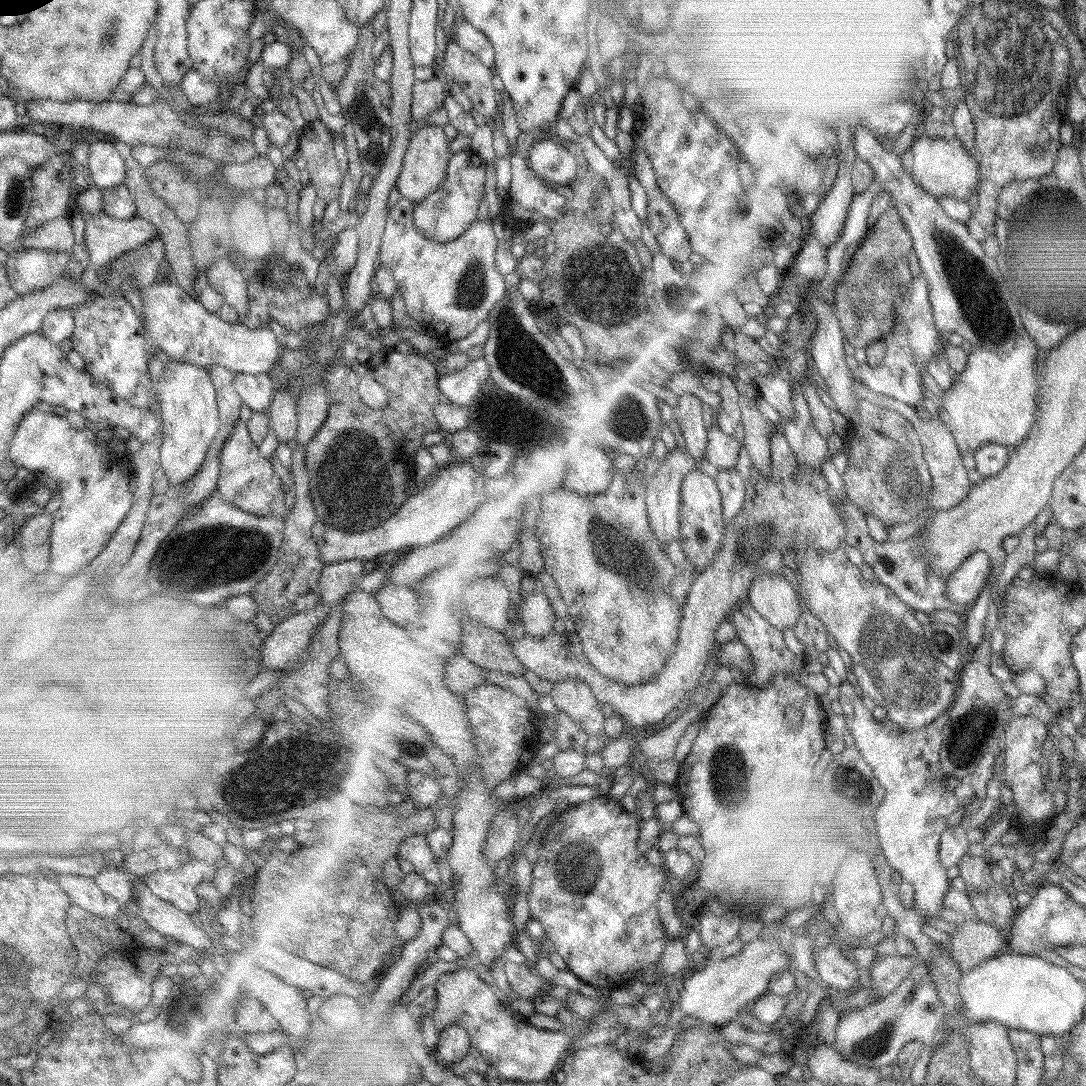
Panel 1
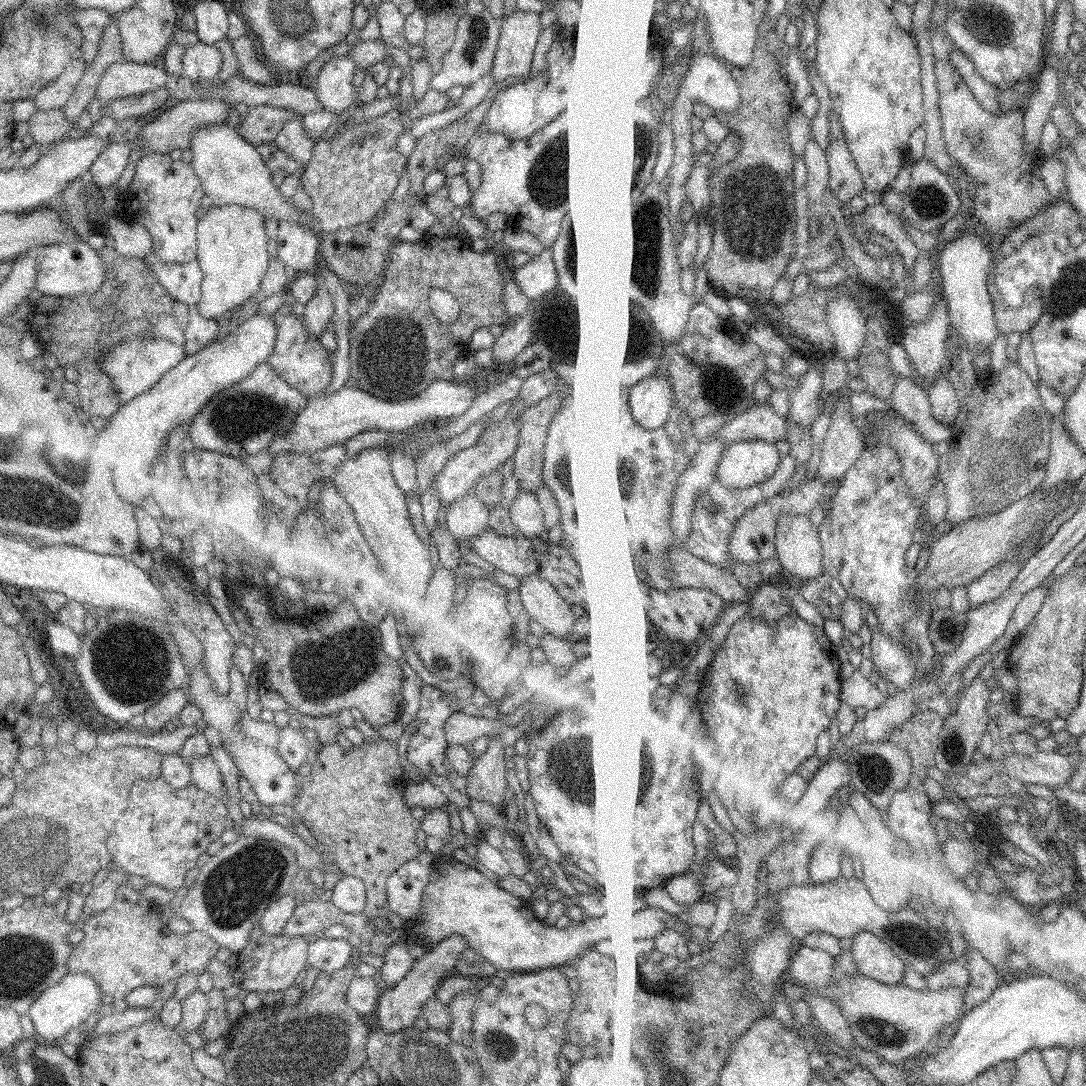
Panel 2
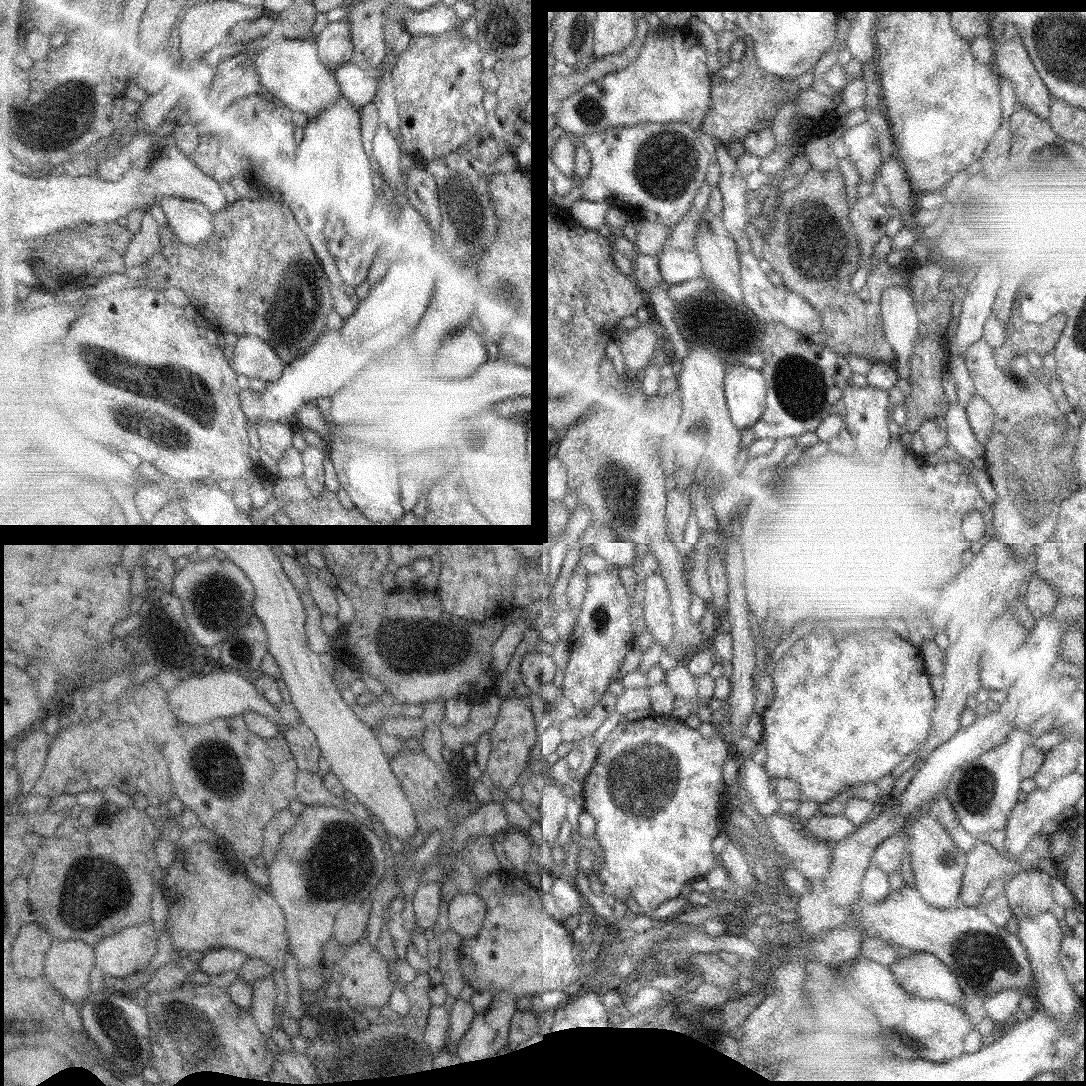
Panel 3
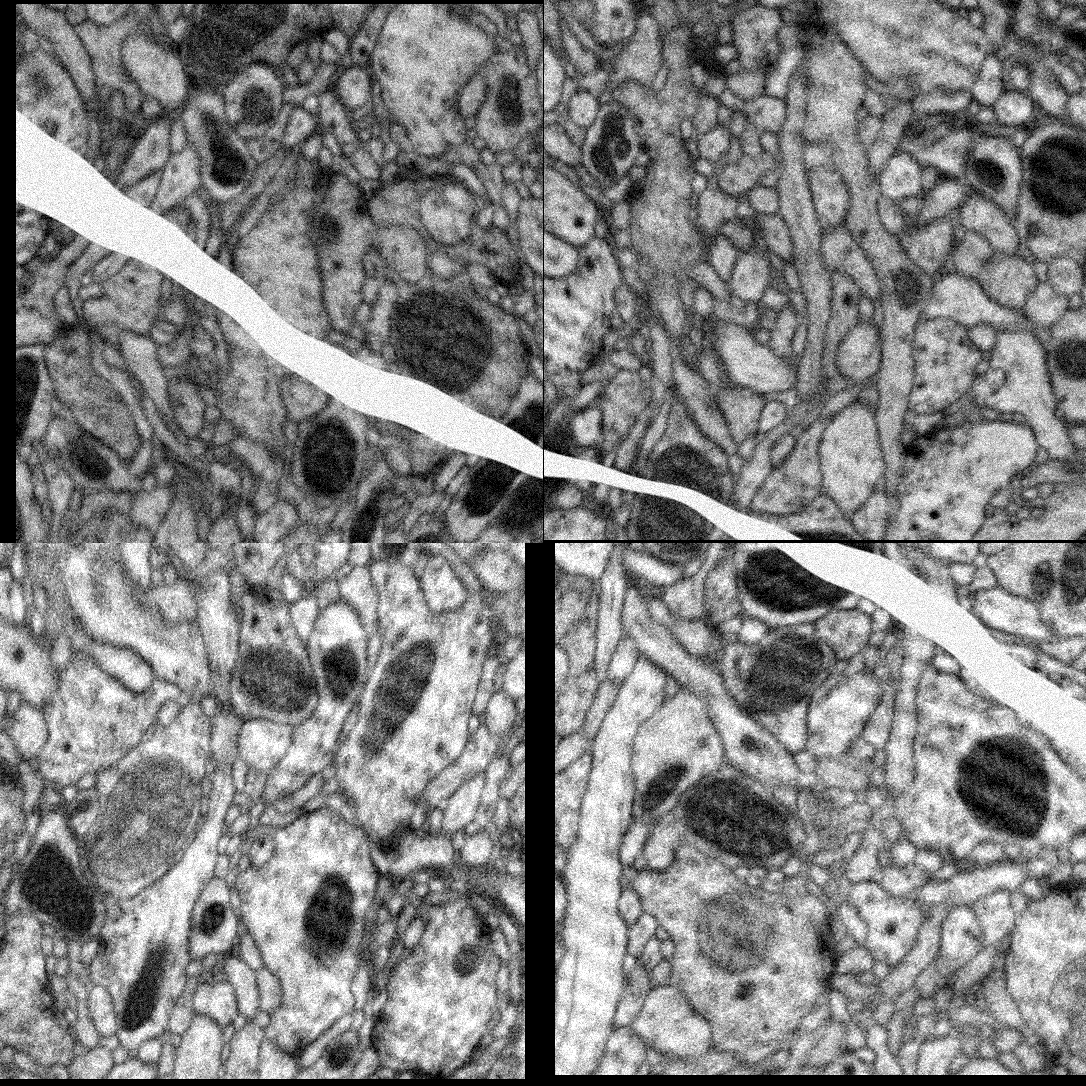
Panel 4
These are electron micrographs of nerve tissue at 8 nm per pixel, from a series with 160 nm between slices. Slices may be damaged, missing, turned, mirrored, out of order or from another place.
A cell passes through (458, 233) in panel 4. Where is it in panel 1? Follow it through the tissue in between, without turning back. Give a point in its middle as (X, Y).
(534, 5)

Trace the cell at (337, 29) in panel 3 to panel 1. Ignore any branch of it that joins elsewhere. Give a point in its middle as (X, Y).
(212, 236)

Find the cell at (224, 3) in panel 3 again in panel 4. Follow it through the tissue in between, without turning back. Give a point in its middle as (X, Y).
(967, 258)

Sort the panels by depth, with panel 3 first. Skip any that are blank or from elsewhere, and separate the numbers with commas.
3, 2, 1, 4

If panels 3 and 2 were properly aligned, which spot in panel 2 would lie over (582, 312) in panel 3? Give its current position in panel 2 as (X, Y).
(454, 330)

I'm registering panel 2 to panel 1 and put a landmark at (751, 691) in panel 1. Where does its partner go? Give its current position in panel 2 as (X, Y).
(768, 633)

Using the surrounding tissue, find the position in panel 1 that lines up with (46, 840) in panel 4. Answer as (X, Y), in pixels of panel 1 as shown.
(989, 668)

